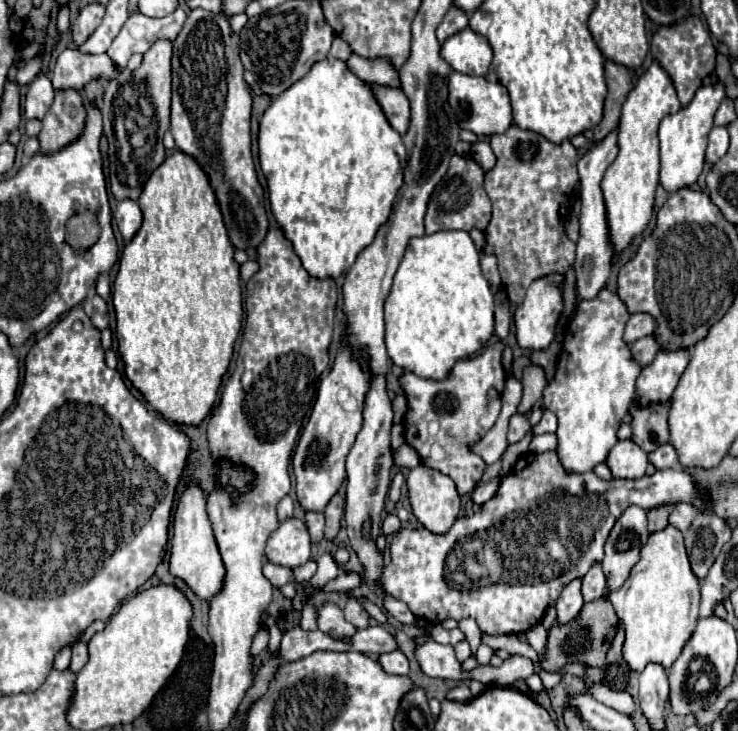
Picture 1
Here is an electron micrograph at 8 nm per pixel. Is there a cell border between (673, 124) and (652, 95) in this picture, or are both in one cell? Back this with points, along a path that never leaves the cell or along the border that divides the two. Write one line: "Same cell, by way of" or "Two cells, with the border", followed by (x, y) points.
Two cells, with the border (658, 186), (658, 178), (660, 171), (660, 141), (658, 138), (659, 125), (661, 124), (663, 117), (666, 117), (667, 115), (677, 114), (682, 108)

